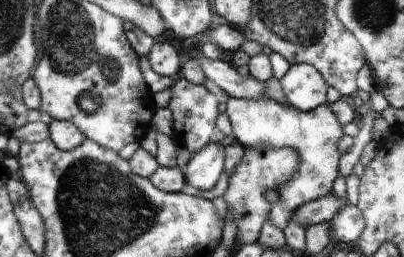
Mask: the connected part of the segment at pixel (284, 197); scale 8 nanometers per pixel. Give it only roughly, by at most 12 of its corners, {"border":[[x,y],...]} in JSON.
{"border":[[228,98],[233,137],[249,149],[299,152],[269,221],[333,194],[347,130],[330,104],[302,112]]}

